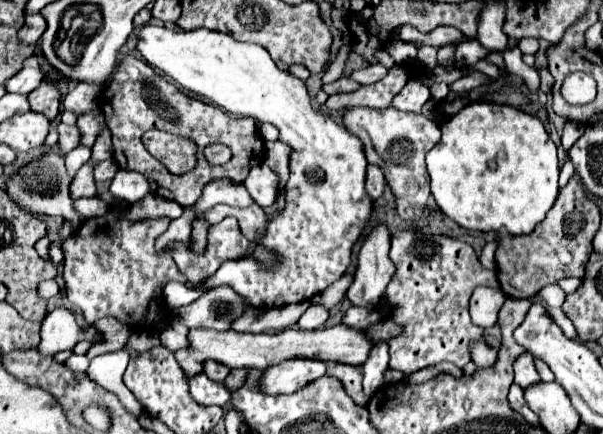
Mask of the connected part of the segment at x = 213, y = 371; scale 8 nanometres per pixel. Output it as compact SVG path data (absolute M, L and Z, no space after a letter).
M206 361L206 363L204 363L204 371L206 371L206 375L208 375L210 379L214 379L214 381L224 381L230 369L224 367L224 365L220 365L220 363L216 363L216 361Z

